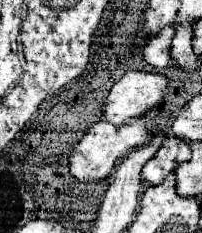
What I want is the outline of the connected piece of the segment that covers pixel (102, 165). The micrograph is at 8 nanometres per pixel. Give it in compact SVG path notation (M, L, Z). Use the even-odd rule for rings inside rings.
M133 119L131 123L119 125L119 127L109 123L109 121L99 121L83 135L83 139L71 151L71 155L69 155L69 171L79 181L101 181L113 171L115 163L125 153L147 145L147 141L149 141L149 133L147 133L147 127L145 127L143 119Z

